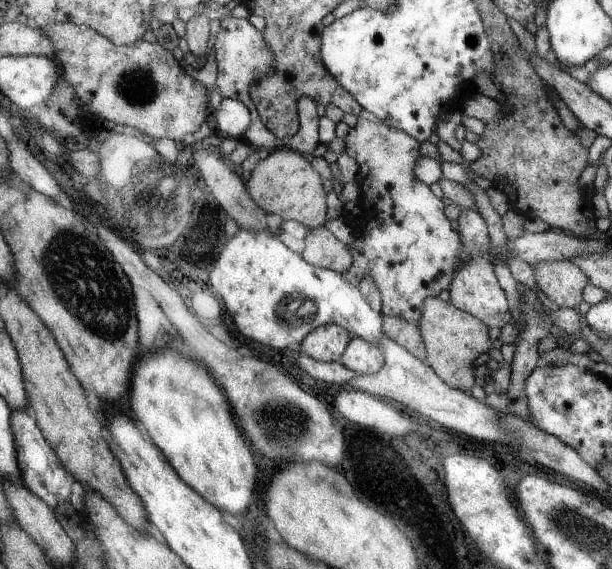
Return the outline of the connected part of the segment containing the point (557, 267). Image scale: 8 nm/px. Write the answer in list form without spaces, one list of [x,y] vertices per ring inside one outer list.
[[[541,261],[533,266],[536,284],[556,304],[574,309],[583,300],[582,292],[590,283],[587,272],[573,261]]]

